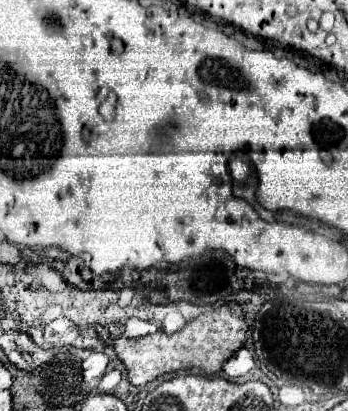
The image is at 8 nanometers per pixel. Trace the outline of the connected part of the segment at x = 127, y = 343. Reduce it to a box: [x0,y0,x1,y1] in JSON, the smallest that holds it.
[113,307,247,385]

